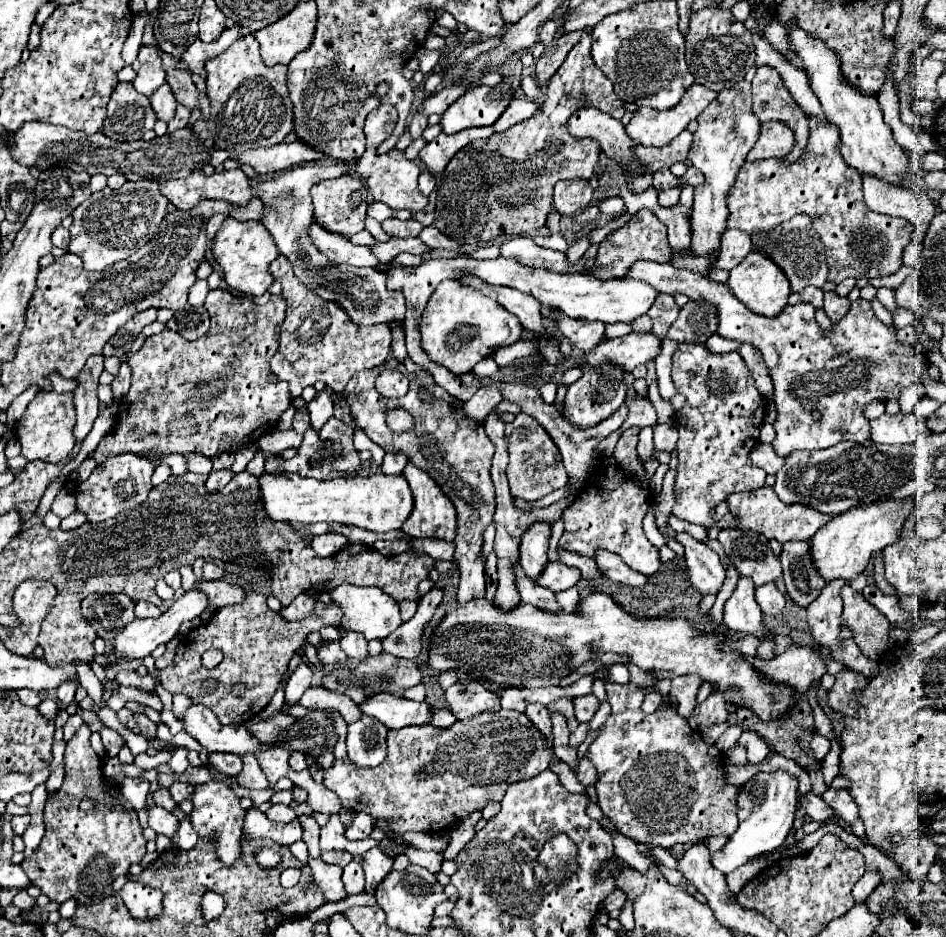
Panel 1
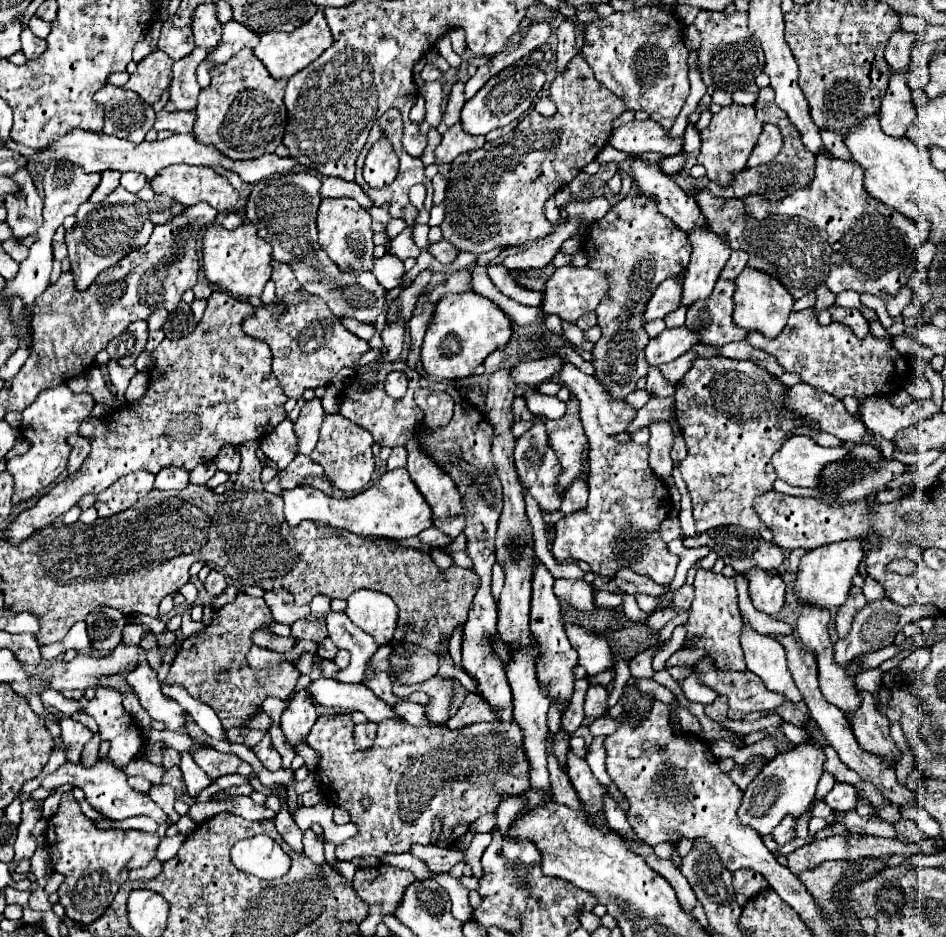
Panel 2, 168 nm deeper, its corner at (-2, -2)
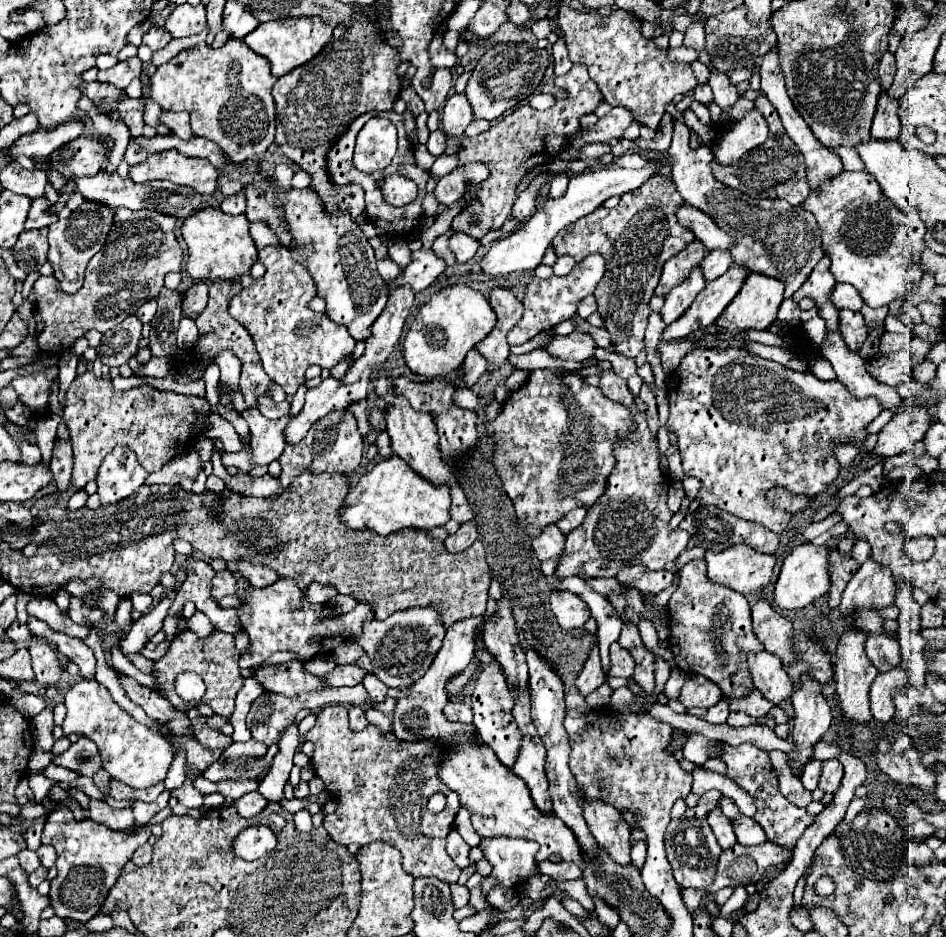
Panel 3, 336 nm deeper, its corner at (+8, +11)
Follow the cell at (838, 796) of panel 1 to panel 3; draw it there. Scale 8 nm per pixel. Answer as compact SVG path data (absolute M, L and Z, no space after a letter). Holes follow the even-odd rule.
M834 758L834 760L826 760L822 766L822 776L818 782L818 788L822 792L830 792L834 794L834 790L838 790L840 782L842 782L842 764Z

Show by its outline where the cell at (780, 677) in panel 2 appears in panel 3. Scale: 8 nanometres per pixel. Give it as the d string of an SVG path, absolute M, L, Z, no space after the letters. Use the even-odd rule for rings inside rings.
M768 650L750 652L748 668L750 668L754 688L758 688L764 694L764 698L778 704L784 698L792 696L790 676L786 674L786 670L776 654L772 654Z

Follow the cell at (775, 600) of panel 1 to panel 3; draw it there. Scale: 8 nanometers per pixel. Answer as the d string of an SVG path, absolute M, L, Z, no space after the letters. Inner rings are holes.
M738 544L720 554L706 552L706 564L710 580L748 596L762 592L770 584L774 556L766 556L746 544Z

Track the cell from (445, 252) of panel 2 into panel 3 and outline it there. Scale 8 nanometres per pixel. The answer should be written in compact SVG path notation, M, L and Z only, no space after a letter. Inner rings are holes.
M452 234L448 238L448 246L454 252L458 262L466 262L466 260L470 260L476 254L480 242L470 238L470 236L466 236L466 234Z

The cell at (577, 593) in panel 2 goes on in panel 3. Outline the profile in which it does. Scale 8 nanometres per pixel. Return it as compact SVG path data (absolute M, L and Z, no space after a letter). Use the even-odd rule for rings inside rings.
M554 590L550 596L550 608L558 624L566 630L582 628L590 618L588 604L584 604L578 594L572 594L568 590Z

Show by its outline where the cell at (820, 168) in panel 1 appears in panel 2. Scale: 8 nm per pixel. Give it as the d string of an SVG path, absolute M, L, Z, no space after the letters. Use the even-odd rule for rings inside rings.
M820 153L816 157L816 177L814 181L802 189L802 191L794 191L790 197L772 203L766 201L760 195L748 195L744 197L746 201L746 211L750 217L756 219L766 219L768 215L798 215L804 219L810 219L812 223L816 223L820 229L824 229L828 233L828 241L832 245L832 267L826 279L826 287L838 295L840 291L846 289L854 289L858 293L870 293L876 297L882 297L884 293L894 297L910 279L910 275L914 273L916 267L916 249L928 239L928 231L930 231L930 223L924 223L924 231L908 217L900 215L898 211L892 211L892 207L872 199L872 195L868 195L868 191L864 191L864 171L860 171L860 165L854 161L842 161L832 157L830 153Z

